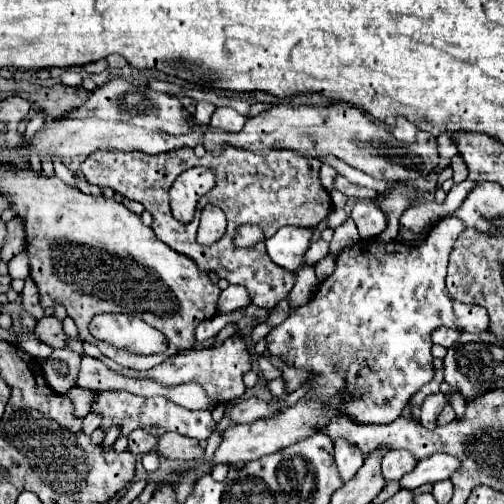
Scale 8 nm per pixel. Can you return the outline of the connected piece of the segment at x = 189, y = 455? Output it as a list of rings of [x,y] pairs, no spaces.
[[[164,433],[162,437],[158,437],[158,445],[154,447],[154,451],[164,459],[182,459],[182,461],[194,461],[204,453],[196,439],[176,433]]]

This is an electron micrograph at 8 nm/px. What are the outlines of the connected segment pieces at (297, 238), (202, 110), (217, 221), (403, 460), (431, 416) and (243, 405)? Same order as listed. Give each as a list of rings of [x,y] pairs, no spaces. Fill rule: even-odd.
[[[282,227],[266,241],[268,255],[282,269],[296,273],[296,269],[304,261],[304,253],[310,245],[310,237],[312,237],[312,229]]]
[[[200,101],[198,105],[196,105],[196,113],[194,113],[194,119],[196,121],[200,121],[200,123],[204,123],[204,125],[208,125],[210,123],[210,117],[212,117],[212,113],[214,113],[214,105],[212,103],[208,103],[208,101]]]
[[[206,205],[200,215],[200,227],[198,227],[198,243],[212,245],[218,241],[226,231],[226,215],[216,205]]]
[[[388,451],[382,457],[380,473],[386,483],[400,481],[406,473],[410,473],[416,467],[416,459],[408,451]]]
[[[436,393],[436,395],[426,397],[426,401],[422,403],[422,415],[420,415],[422,427],[432,431],[436,427],[436,417],[446,403],[448,403],[448,397],[444,393]]]
[[[248,397],[248,399],[240,399],[236,405],[232,405],[232,409],[228,411],[230,419],[234,423],[254,423],[260,419],[270,419],[276,417],[280,411],[272,405],[266,403],[258,397]]]

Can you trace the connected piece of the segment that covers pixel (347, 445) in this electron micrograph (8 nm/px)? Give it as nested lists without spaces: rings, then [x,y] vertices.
[[[340,439],[334,445],[336,445],[334,459],[336,459],[336,467],[338,467],[338,473],[340,473],[340,479],[344,483],[348,483],[358,473],[358,469],[364,465],[364,457],[362,457],[360,449],[354,443],[346,441],[346,439]]]

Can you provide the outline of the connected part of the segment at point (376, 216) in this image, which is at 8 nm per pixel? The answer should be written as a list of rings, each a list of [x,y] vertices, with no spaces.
[[[358,201],[350,215],[352,215],[362,239],[376,237],[386,227],[386,215],[382,215],[382,211],[370,201]]]

